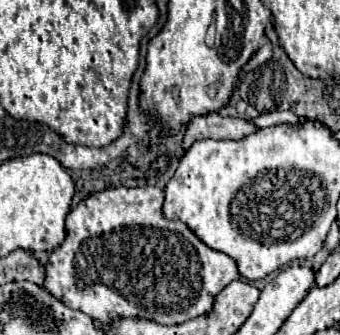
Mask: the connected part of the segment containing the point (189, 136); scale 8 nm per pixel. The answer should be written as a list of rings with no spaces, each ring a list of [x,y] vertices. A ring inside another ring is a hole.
[[[207,113],[207,115],[197,115],[189,121],[185,133],[183,133],[183,151],[191,147],[193,141],[197,139],[241,139],[249,133],[257,131],[255,125],[237,119],[237,117],[221,117],[219,113]]]

